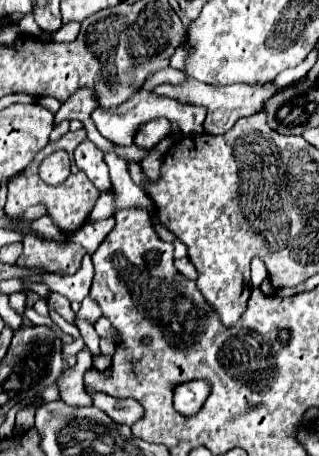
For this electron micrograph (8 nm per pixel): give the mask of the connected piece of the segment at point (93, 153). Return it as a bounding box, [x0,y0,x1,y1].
[74,139,111,192]

